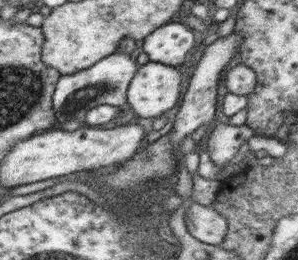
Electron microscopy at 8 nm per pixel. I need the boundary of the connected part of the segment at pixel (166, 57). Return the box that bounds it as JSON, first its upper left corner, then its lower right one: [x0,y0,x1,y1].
[142,23,194,66]

